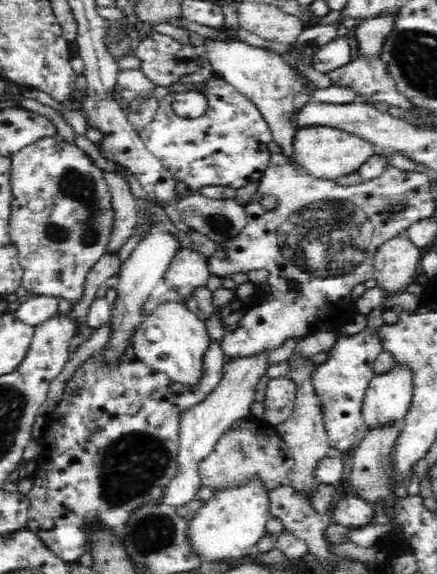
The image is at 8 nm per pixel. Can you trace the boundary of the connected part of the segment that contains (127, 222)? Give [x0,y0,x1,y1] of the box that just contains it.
[104,171,139,254]

